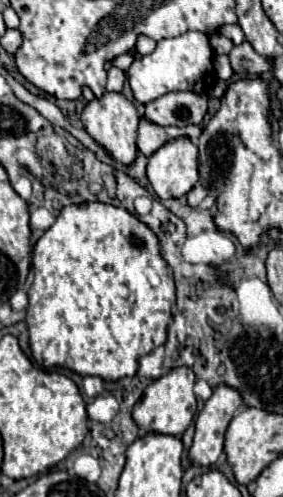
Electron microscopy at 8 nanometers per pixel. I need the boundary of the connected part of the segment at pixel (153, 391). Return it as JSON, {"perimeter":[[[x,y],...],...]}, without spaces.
{"perimeter":[[[175,367],[167,375],[151,381],[141,397],[141,401],[133,409],[133,419],[139,427],[155,433],[181,435],[197,413],[197,397],[193,393],[195,373],[189,367]]]}

